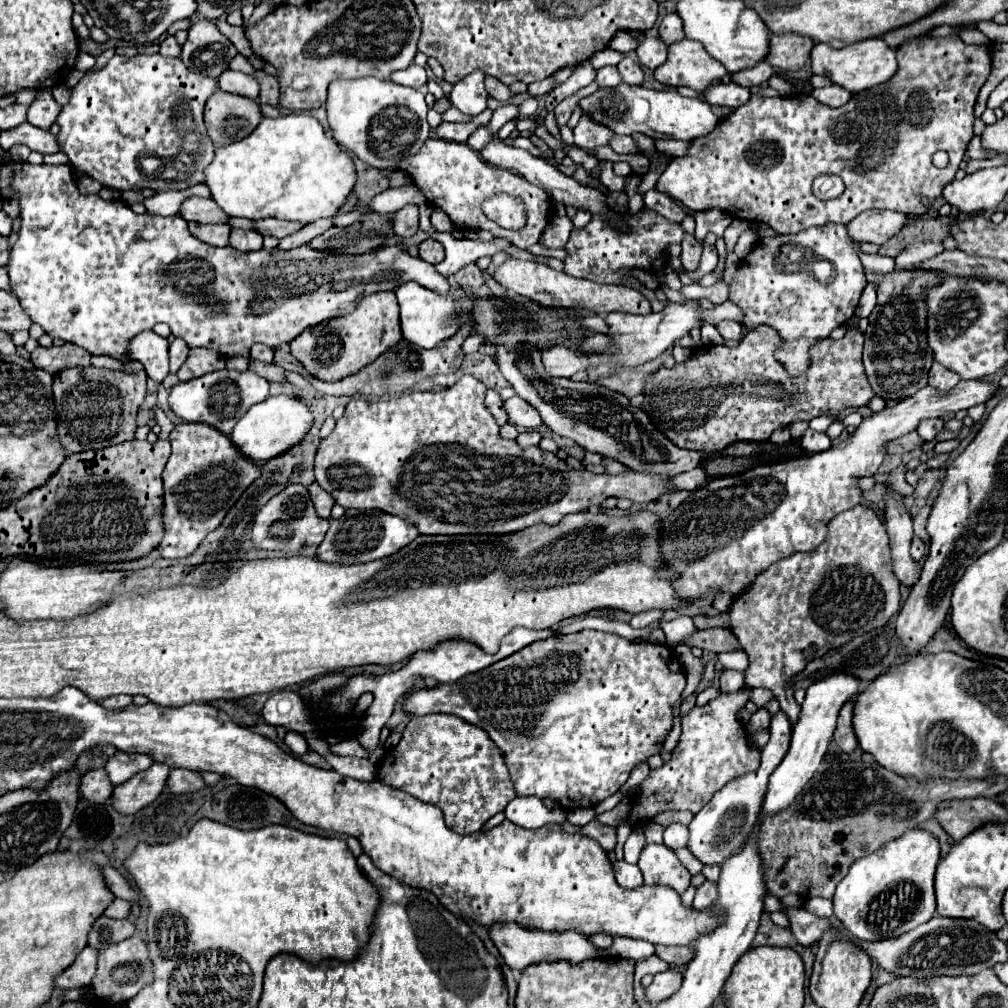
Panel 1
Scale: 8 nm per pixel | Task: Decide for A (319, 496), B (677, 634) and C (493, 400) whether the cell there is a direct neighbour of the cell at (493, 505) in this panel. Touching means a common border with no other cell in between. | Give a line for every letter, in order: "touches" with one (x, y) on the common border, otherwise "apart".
A: touches (325, 491)
B: apart
C: touches (490, 410)

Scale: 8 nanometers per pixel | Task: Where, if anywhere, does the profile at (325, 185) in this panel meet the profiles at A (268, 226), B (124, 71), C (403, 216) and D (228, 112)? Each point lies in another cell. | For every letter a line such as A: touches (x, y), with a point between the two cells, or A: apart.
A: touches (280, 219)
B: touches (208, 165)
C: apart
D: touches (242, 139)

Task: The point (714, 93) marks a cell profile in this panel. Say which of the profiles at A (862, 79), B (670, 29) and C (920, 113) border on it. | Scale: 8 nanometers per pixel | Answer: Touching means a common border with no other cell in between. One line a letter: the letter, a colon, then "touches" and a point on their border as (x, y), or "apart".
A: apart
B: apart
C: touches (742, 105)

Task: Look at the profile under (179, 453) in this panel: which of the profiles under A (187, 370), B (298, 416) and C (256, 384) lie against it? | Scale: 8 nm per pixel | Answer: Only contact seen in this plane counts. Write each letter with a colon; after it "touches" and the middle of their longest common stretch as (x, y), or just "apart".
A: apart
B: touches (241, 451)
C: touches (208, 425)

